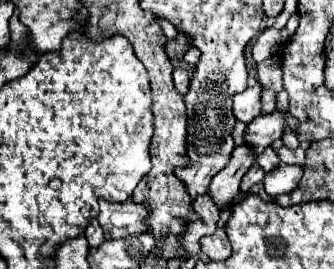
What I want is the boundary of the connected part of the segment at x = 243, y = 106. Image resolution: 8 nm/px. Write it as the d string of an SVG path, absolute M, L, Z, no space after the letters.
M256 84L256 86L246 88L244 92L234 96L234 116L236 116L236 120L250 124L256 116L260 116L260 92L262 92L262 86Z

